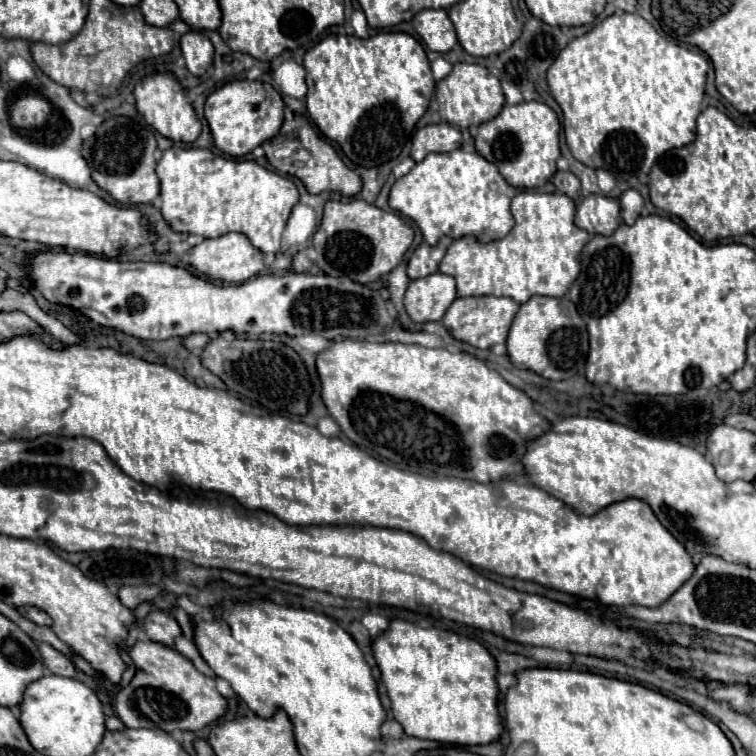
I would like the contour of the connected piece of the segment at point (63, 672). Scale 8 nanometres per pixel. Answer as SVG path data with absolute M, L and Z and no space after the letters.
M45 642L39 644L39 652L43 656L45 668L51 674L57 674L57 676L63 676L63 678L73 678L75 676L75 666L73 666L71 658L67 658L65 654L61 654L59 650L55 650L53 646L49 646Z

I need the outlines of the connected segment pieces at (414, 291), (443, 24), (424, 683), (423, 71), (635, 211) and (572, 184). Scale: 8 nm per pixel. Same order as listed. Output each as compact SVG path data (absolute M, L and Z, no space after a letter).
M435 272L427 278L409 282L405 292L405 310L413 322L435 322L445 316L455 298L455 280Z
M421 10L413 18L413 28L433 52L449 52L457 44L453 22L445 10Z
M391 620L389 630L373 640L373 654L391 700L391 712L407 736L457 746L477 746L497 742L503 734L505 728L497 708L497 662L477 640L441 628L421 628L413 622Z
M381 32L367 40L357 36L329 36L305 54L303 66L307 70L309 92L305 104L309 118L329 140L341 146L353 164L363 168L377 168L401 154L435 92L435 78L423 46L403 32Z
M625 190L623 196L619 198L619 204L621 204L621 218L623 218L623 222L631 226L639 218L639 214L643 210L641 194L637 190Z
M557 172L553 176L553 184L555 184L555 188L561 194L567 194L573 200L577 200L577 196L581 192L581 184L579 184L579 180L571 172Z

